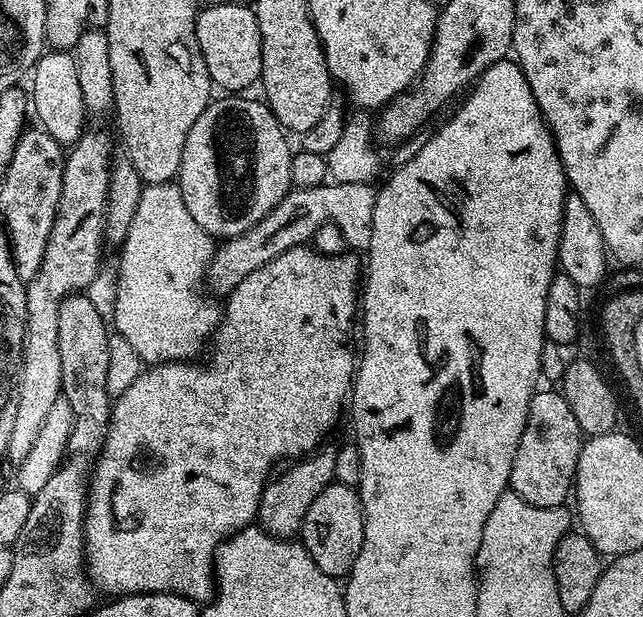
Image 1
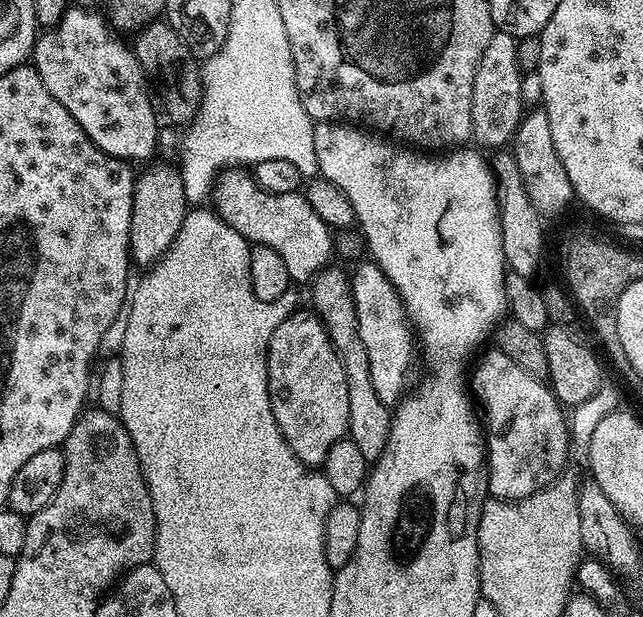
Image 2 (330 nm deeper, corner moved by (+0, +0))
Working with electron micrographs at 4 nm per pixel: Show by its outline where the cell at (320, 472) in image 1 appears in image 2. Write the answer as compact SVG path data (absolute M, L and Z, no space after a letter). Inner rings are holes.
M307 311L291 312L268 340L268 393L278 430L282 430L290 450L294 450L302 463L320 466L326 454L330 454L330 446L348 436L350 394L346 394L346 370L342 370L342 362L330 342L326 326L315 311Z

